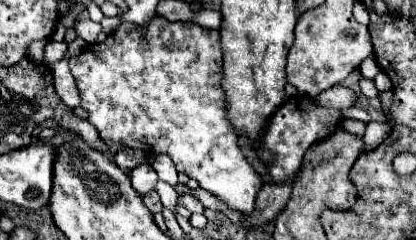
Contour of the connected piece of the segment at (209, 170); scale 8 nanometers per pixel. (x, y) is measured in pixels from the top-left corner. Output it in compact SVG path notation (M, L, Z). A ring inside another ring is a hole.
M164 17L154 19L148 27L122 23L102 43L90 45L80 55L70 57L70 71L80 91L80 105L90 113L88 121L98 129L100 139L108 145L110 153L127 147L170 155L180 173L196 179L202 189L222 199L230 209L240 213L256 209L256 193L262 187L262 177L242 153L240 133L228 119L218 29L204 29L196 23L168 21Z

